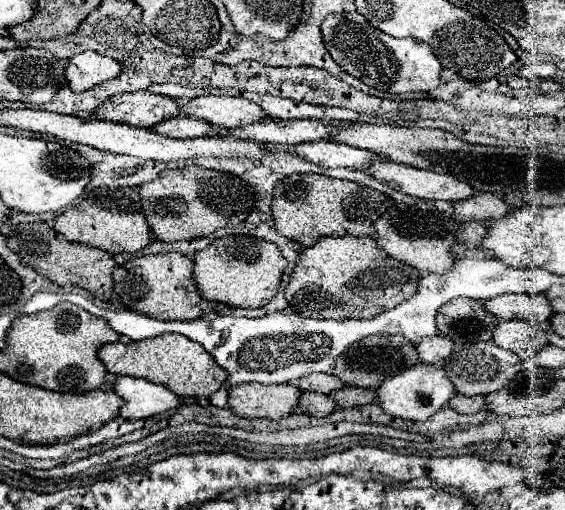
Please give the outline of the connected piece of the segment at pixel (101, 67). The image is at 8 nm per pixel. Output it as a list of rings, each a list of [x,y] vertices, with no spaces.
[[[84,51],[70,59],[66,67],[66,79],[74,93],[92,89],[98,83],[116,79],[122,73],[122,65],[116,59],[104,57],[96,51]]]

